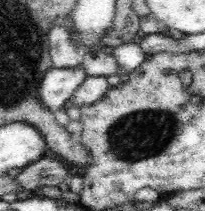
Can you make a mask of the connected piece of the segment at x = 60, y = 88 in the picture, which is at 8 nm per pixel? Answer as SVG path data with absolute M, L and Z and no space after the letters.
M81 66L73 69L55 69L47 71L39 83L39 100L47 111L57 111L71 98L73 91L87 79L87 73Z

